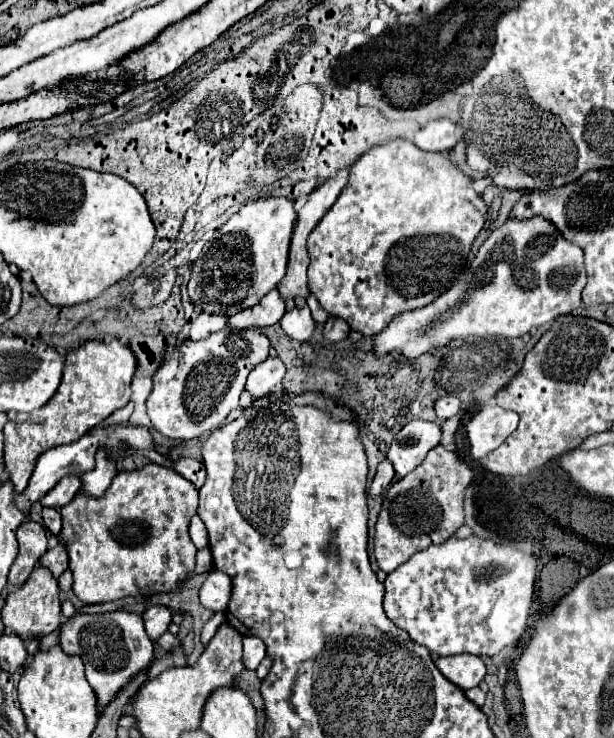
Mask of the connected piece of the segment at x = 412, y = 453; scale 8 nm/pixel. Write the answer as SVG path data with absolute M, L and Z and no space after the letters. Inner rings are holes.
M414 420L408 422L392 440L388 448L388 458L394 464L396 474L402 478L404 474L412 472L426 454L440 444L440 424L428 420Z

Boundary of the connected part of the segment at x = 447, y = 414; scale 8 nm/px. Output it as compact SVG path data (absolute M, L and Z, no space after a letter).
M446 396L446 398L438 398L438 402L434 404L434 410L436 410L436 416L440 420L448 420L452 418L454 414L460 412L460 400L456 396Z

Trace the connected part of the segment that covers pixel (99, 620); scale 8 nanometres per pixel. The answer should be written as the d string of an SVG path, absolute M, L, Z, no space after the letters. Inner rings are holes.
M126 610L104 614L76 614L60 626L60 646L66 654L78 654L86 666L86 678L94 680L98 706L104 708L142 668L152 662L154 642L144 630L140 614Z

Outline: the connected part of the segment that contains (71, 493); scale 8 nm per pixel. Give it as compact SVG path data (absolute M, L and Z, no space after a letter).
M70 474L66 478L62 478L62 482L58 482L58 486L54 486L54 490L50 490L40 500L40 504L42 506L50 506L50 508L62 508L64 504L68 504L76 496L76 492L80 490L80 486L82 486L80 476Z

